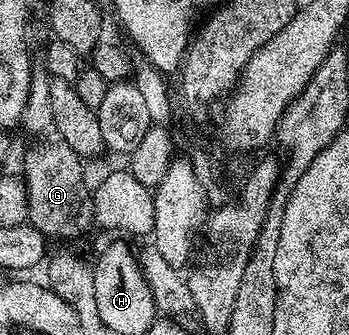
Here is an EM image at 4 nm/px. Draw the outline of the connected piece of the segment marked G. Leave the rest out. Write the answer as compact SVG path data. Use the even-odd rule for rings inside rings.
M36 65L26 97L22 120L24 127L24 172L22 178L28 187L28 223L39 229L49 240L76 239L93 226L93 196L84 180L82 158L70 149L66 137L54 125L54 108L50 106L50 83L53 76L47 66Z

